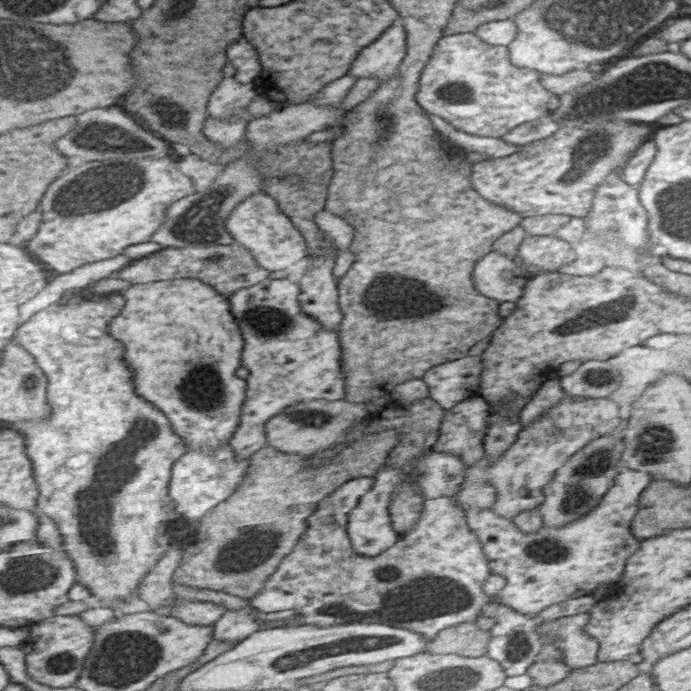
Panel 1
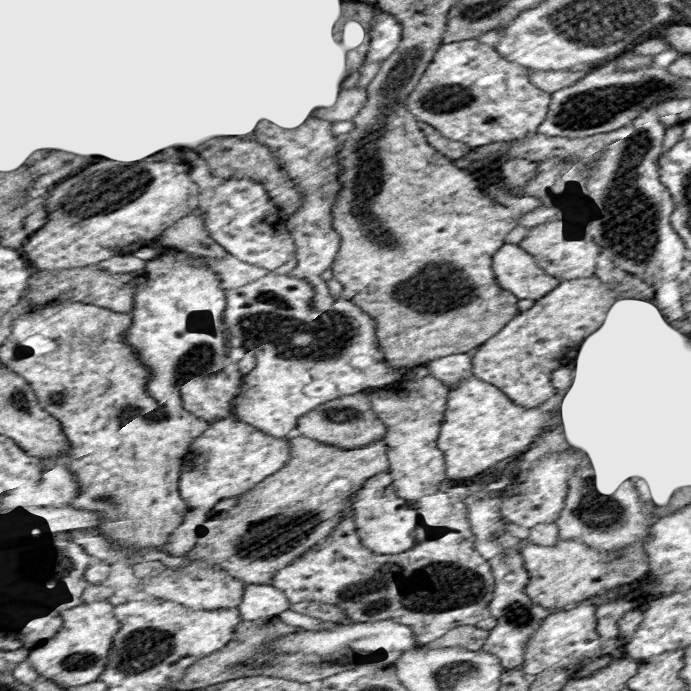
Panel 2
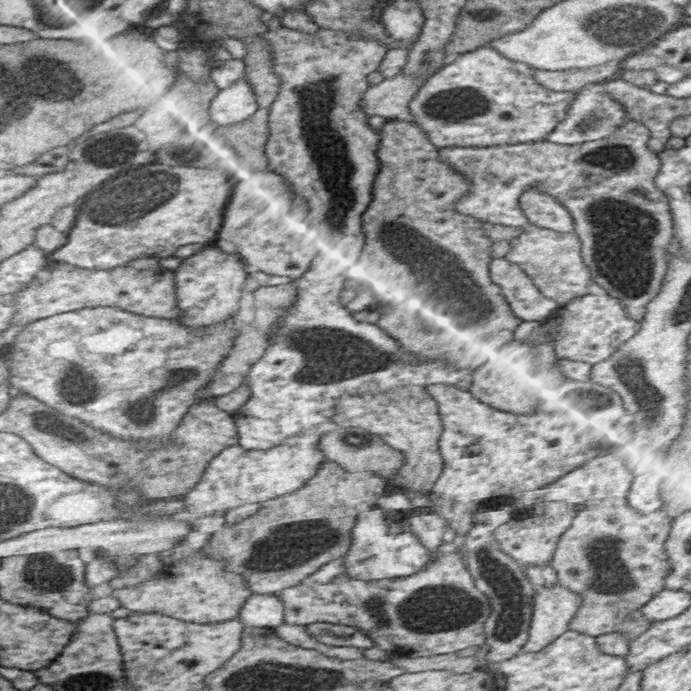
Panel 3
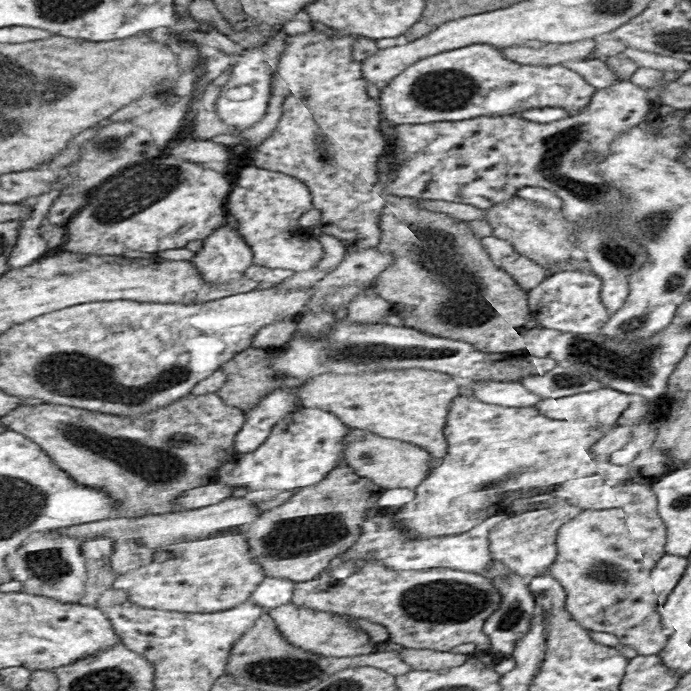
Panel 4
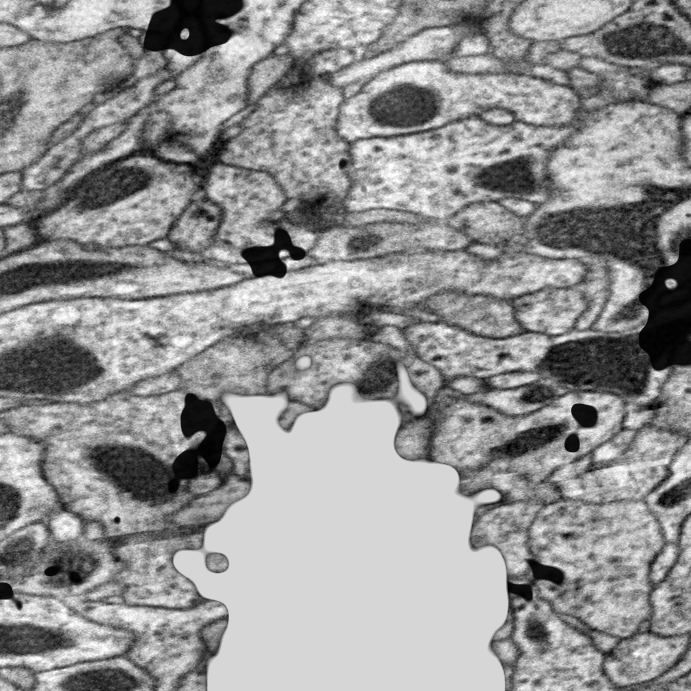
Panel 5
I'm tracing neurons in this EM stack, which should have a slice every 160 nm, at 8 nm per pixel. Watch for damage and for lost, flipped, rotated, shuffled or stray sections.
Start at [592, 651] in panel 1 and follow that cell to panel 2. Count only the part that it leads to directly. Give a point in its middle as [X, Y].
[609, 616]

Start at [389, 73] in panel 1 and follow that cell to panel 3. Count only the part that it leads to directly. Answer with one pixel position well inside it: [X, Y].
[402, 18]

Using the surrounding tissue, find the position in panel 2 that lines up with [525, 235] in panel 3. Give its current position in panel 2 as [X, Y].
[534, 218]

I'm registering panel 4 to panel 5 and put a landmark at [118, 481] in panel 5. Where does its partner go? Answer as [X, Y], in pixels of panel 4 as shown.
[146, 483]

